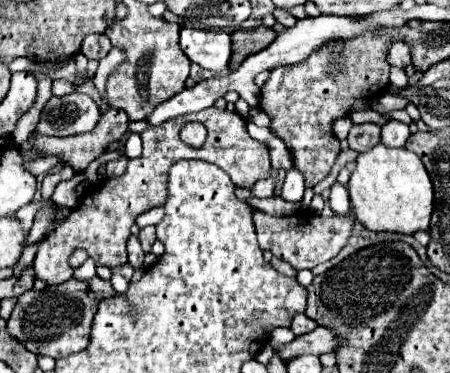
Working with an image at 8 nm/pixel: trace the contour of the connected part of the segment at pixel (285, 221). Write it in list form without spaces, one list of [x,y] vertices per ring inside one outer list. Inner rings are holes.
[[[255,211],[253,223],[255,223],[259,247],[287,261],[297,271],[313,269],[315,265],[333,259],[345,247],[347,239],[351,237],[351,229],[353,229],[353,219],[349,215],[321,217],[321,215],[295,213],[289,217],[273,217],[263,211]]]

